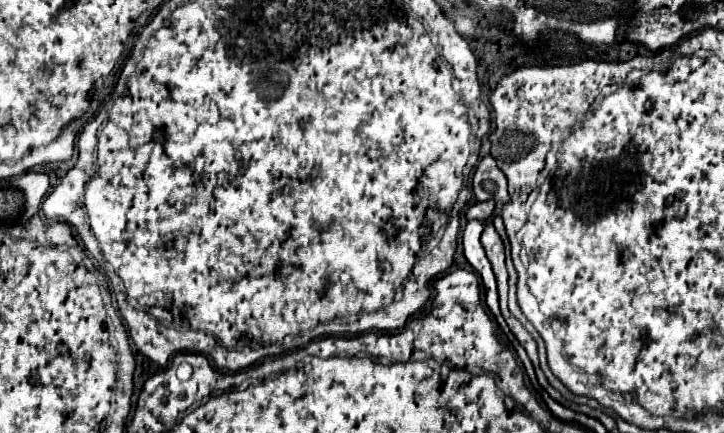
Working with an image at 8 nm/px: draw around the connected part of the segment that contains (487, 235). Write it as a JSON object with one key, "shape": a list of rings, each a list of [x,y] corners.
{"shape":[[[488,222],[482,232],[482,246],[488,254],[488,260],[494,268],[496,280],[498,280],[500,306],[508,306],[508,272],[506,272],[506,264],[504,264],[504,244],[492,222]]]}

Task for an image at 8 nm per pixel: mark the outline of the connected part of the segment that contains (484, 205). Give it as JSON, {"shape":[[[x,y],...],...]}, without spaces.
{"shape":[[[494,200],[476,202],[476,204],[472,204],[472,206],[468,208],[466,218],[468,218],[468,220],[480,220],[480,222],[484,222],[484,220],[492,218],[492,212],[494,212]]]}

